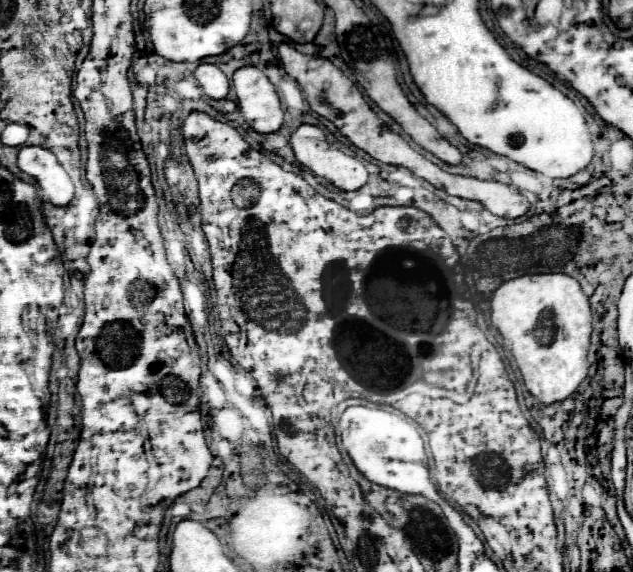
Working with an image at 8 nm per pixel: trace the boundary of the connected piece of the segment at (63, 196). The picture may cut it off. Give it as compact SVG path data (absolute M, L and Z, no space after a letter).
M23 145L19 151L19 169L37 181L45 199L53 205L65 207L73 199L73 181L53 151L45 147Z

